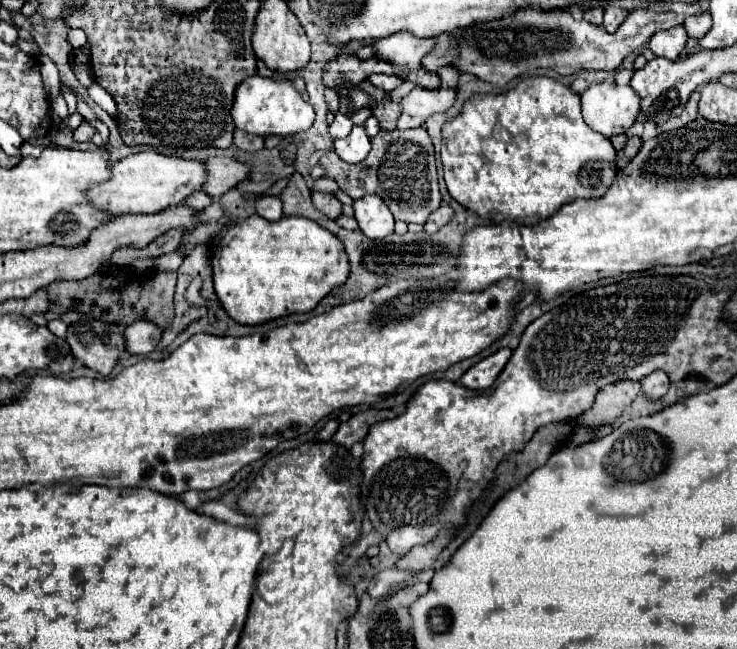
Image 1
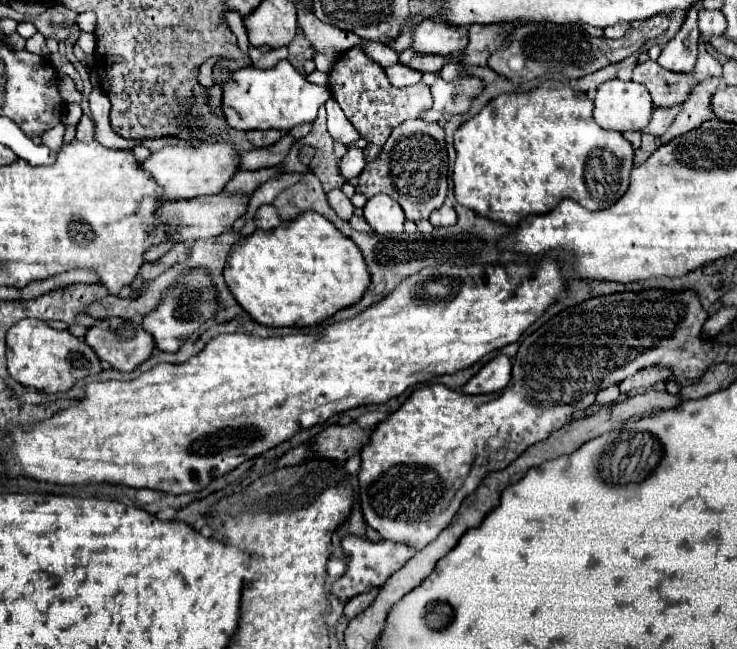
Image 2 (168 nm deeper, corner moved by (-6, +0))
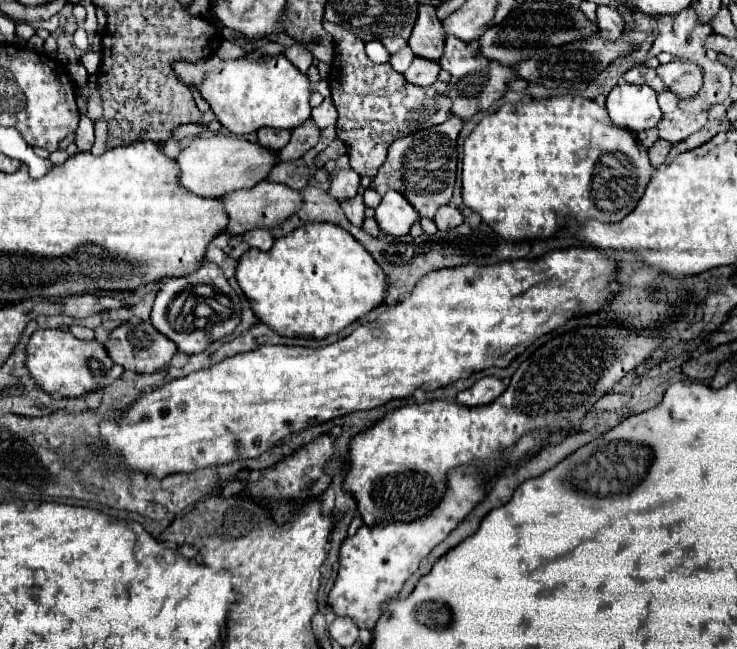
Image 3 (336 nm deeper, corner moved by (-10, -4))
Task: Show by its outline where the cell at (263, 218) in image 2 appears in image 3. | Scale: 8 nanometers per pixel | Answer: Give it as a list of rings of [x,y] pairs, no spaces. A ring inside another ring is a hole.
[[[255,229],[255,231],[249,231],[243,235],[245,241],[249,243],[249,247],[253,249],[259,249],[259,251],[269,251],[273,247],[273,237],[267,229]]]

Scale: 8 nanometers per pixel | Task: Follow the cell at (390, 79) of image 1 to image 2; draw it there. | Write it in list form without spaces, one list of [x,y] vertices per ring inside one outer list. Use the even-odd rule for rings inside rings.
[[[391,65],[385,69],[389,81],[393,87],[409,87],[409,85],[415,85],[421,81],[421,73],[415,71],[415,69],[409,69],[405,65]]]

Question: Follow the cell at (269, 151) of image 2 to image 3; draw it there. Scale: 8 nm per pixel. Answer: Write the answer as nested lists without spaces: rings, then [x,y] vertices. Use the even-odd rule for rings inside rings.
[[[305,121],[303,125],[299,125],[299,129],[293,129],[291,133],[291,141],[279,151],[279,159],[281,161],[289,161],[289,159],[299,159],[301,155],[305,155],[309,149],[313,149],[319,141],[319,127],[315,125],[315,121]]]

